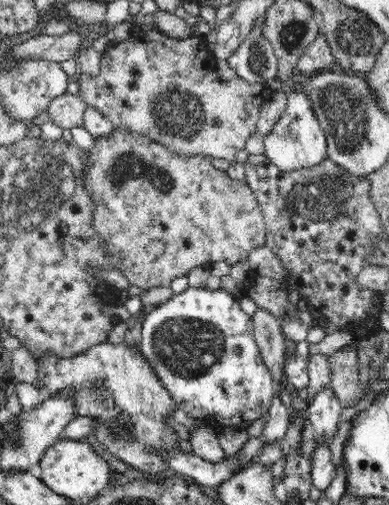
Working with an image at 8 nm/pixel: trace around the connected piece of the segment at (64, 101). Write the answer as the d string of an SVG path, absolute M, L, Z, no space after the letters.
M64 94L54 98L48 104L48 116L51 122L64 128L74 128L74 126L83 126L82 120L87 110L86 103L80 97L72 94Z

